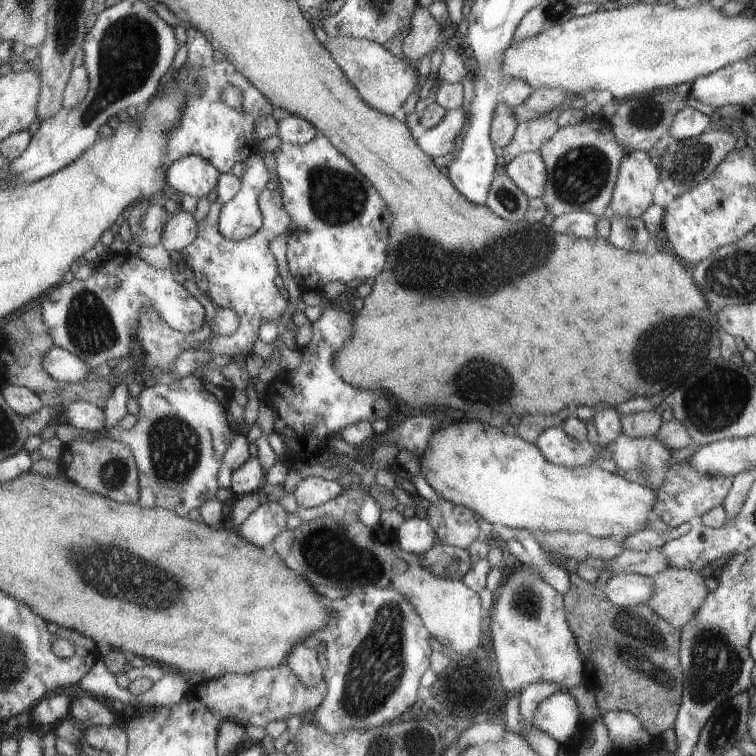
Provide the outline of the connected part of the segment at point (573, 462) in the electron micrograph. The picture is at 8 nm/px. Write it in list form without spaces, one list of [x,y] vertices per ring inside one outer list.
[[[560,426],[546,428],[533,440],[533,444],[546,461],[567,468],[589,466],[594,464],[595,458],[609,459],[609,454],[605,452],[606,444],[600,442],[594,444],[587,442],[586,439],[577,442],[569,438]]]

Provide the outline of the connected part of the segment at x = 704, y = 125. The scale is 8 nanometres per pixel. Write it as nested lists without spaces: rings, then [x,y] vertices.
[[[683,106],[672,118],[671,124],[666,134],[674,139],[695,138],[700,131],[708,129],[714,116],[700,113],[699,110],[692,109],[691,106]]]

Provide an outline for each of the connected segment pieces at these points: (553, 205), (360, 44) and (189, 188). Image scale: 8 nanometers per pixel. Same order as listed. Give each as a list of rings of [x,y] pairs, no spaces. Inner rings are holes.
[[[600,115],[584,116],[575,124],[558,129],[541,142],[538,148],[546,172],[540,199],[554,217],[573,211],[583,211],[600,217],[610,204],[619,163],[625,154],[615,140],[608,120]]]
[[[328,36],[323,46],[329,50],[331,58],[339,63],[351,84],[357,88],[359,96],[367,101],[367,106],[387,116],[399,115],[397,108],[401,109],[403,100],[409,96],[417,80],[415,70],[405,64],[406,59],[400,60],[379,43],[355,37]]]
[[[191,154],[169,166],[166,180],[172,191],[198,199],[217,188],[221,175],[212,162]]]

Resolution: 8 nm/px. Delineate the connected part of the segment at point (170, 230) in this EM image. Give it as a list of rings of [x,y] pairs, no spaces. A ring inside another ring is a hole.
[[[180,208],[169,219],[164,226],[163,240],[161,244],[169,250],[169,252],[182,251],[189,246],[199,236],[198,224],[193,214],[185,212]]]

